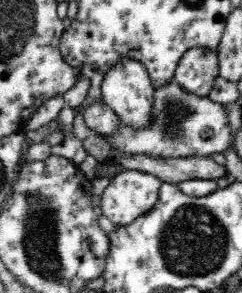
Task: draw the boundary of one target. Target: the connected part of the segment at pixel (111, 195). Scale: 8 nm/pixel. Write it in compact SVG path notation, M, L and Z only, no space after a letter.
M126 169L110 180L101 194L101 211L116 226L129 225L152 210L162 183L156 175Z

